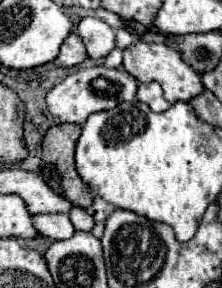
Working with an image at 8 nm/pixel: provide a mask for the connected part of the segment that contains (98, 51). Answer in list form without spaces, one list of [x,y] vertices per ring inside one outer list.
[[[85,17],[85,19],[81,19],[77,29],[85,43],[89,59],[107,57],[111,53],[111,49],[115,49],[115,31],[101,19]]]

